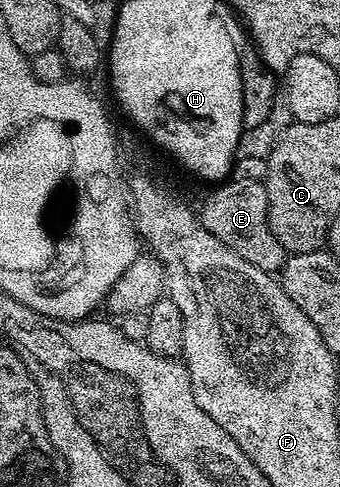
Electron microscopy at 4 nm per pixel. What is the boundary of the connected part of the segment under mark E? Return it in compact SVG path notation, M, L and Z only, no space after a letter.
M256 180L222 182L200 207L200 219L213 236L220 238L228 250L240 254L244 262L252 262L260 270L274 274L285 266L288 253L272 234L268 222L268 194L265 183Z

